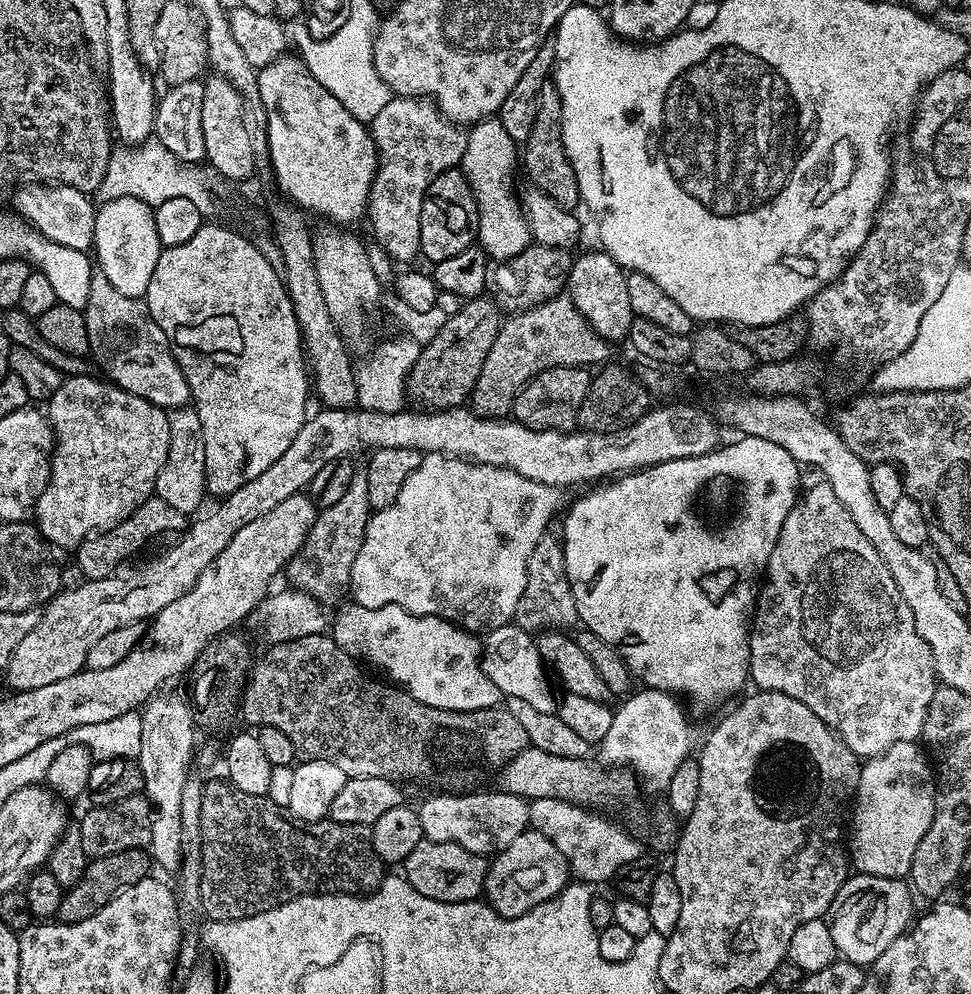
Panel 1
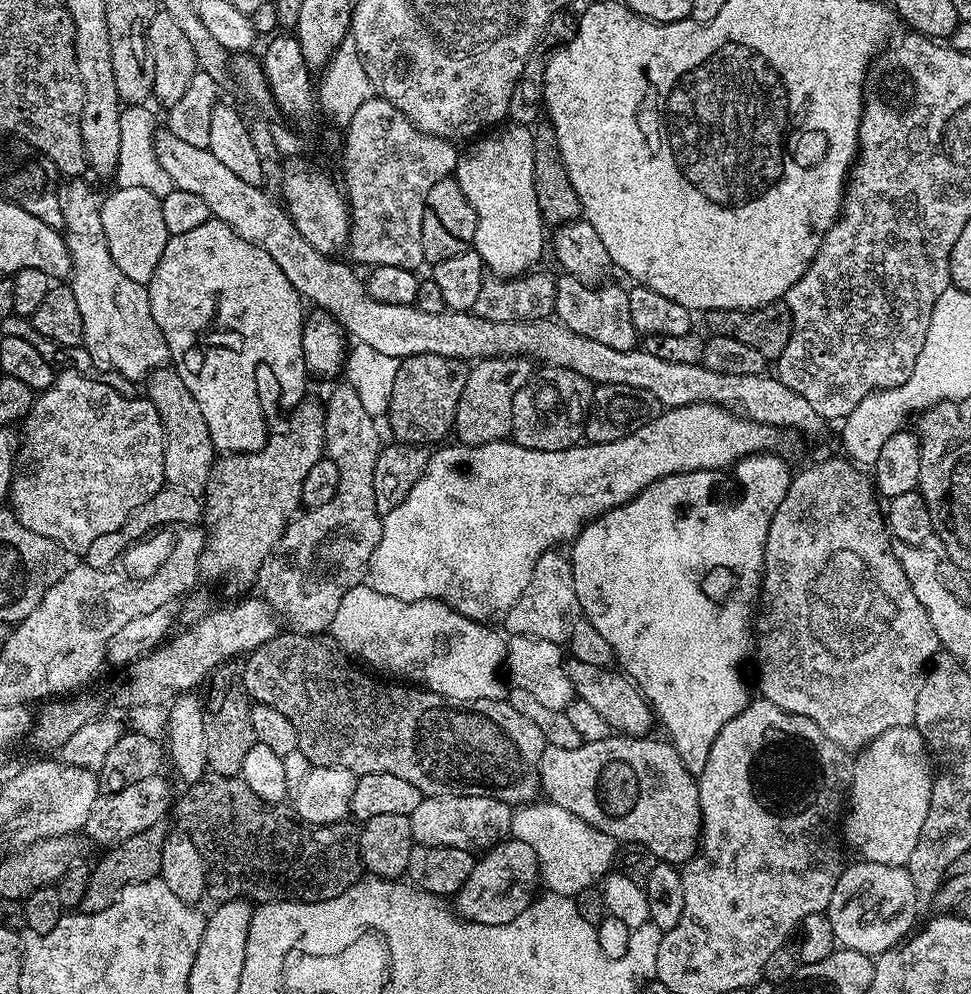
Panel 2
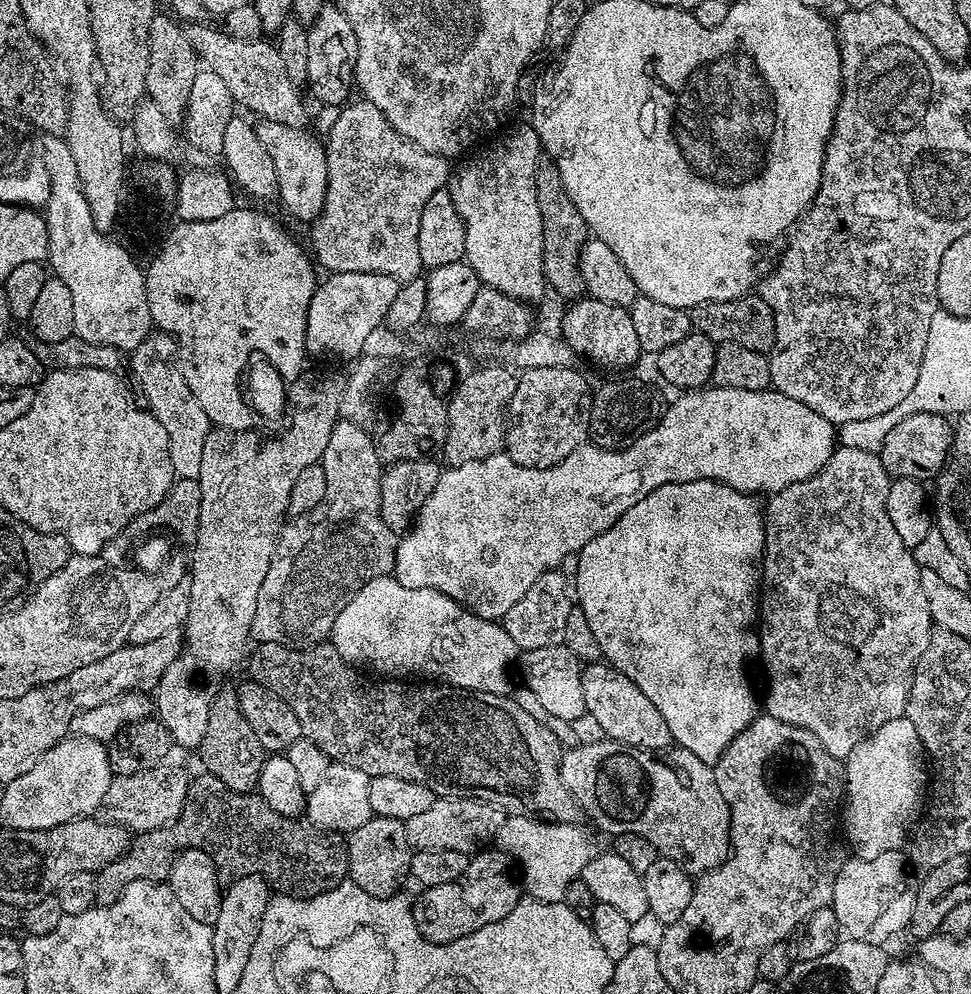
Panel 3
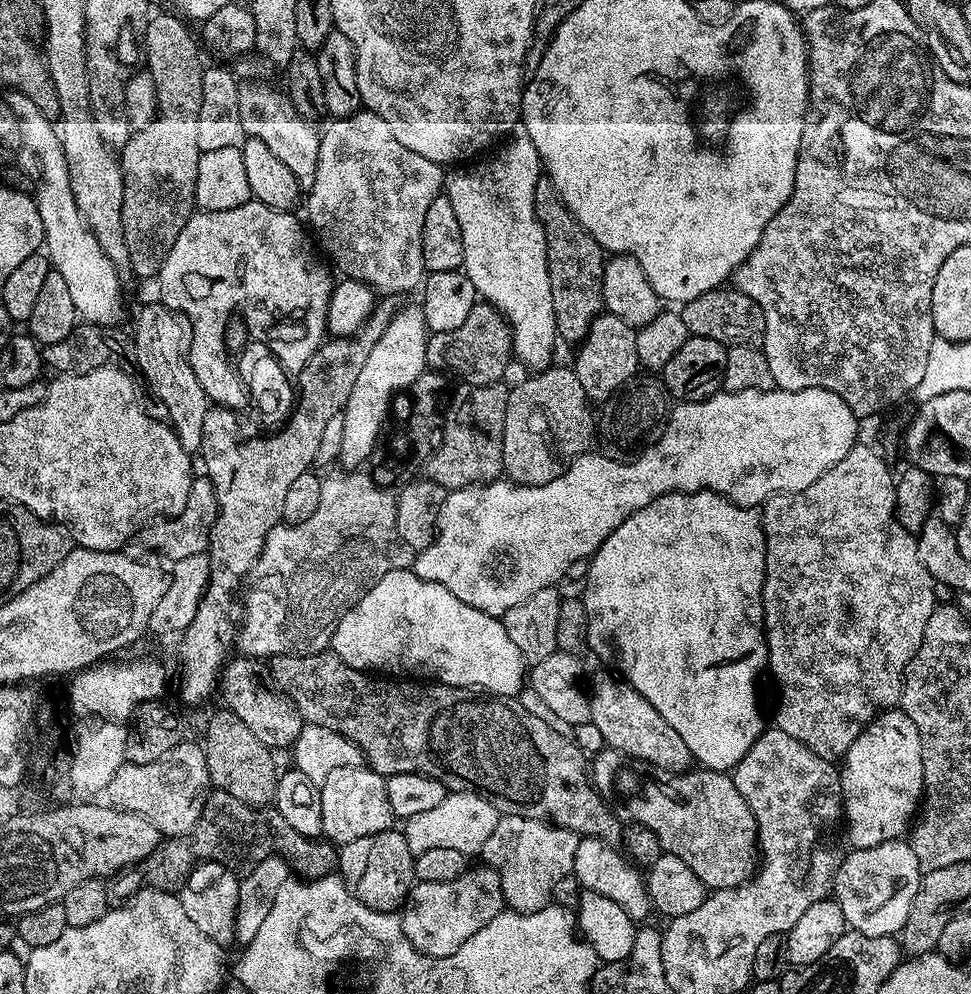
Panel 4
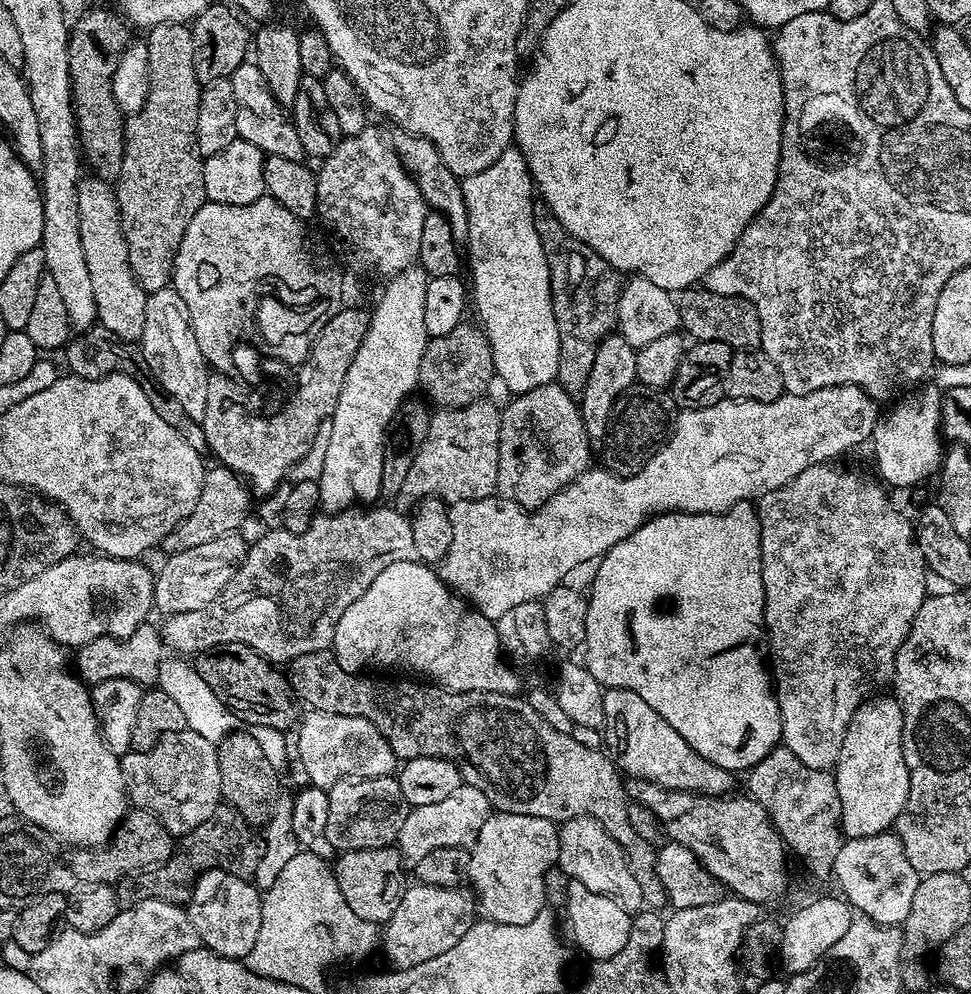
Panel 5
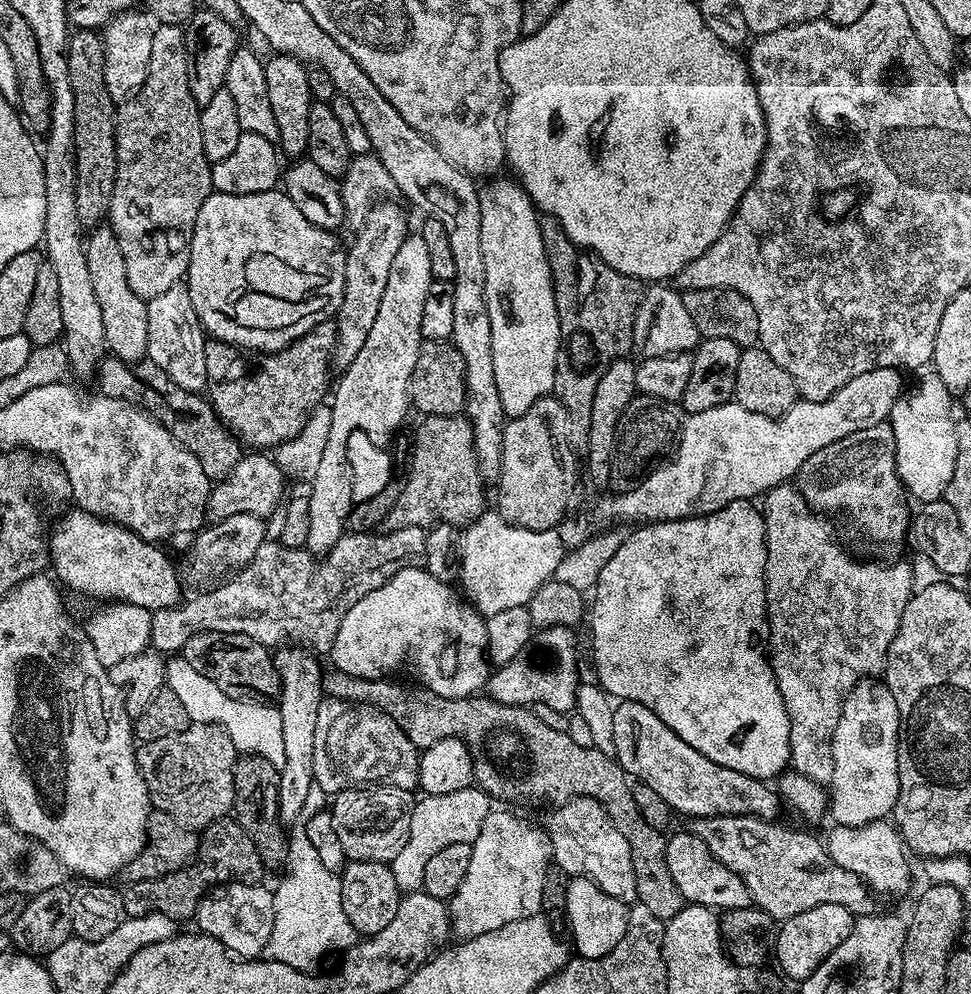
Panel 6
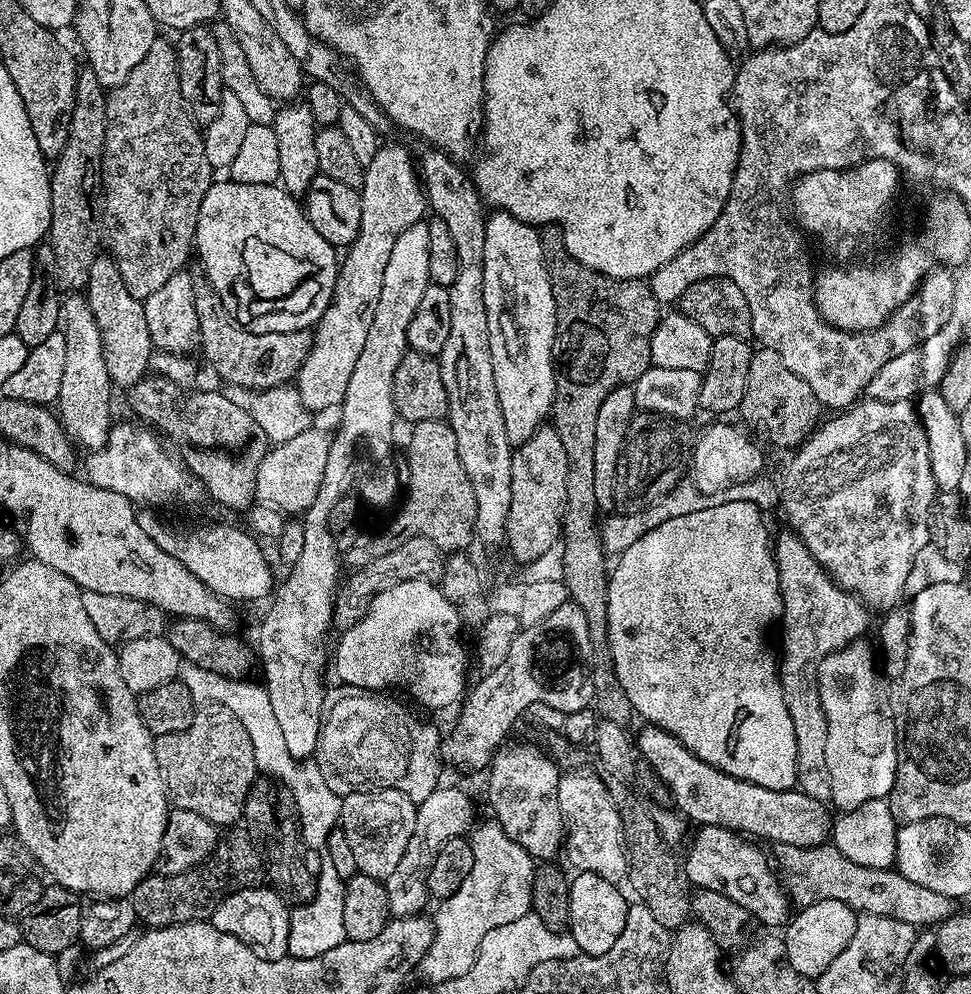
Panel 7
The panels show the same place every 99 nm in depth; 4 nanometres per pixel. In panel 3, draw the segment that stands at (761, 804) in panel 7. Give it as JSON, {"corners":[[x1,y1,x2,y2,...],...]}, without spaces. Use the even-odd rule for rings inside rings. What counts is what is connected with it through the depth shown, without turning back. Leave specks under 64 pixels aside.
{"corners":[[588,662,582,668,582,694,586,697,586,712,602,725,605,737,620,744,641,748,647,752,663,752,669,747,670,737,666,718,658,714,654,702,607,662]]}

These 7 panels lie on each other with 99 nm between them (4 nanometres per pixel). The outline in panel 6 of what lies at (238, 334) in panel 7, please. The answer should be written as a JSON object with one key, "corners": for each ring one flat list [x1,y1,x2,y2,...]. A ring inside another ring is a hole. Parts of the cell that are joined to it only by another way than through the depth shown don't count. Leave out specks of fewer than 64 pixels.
{"corners":[[332,320,314,326,314,330,298,338,290,346,280,352,269,352,264,360,249,376,244,376,244,360,239,351,231,344,220,340,209,339,205,343,206,374,208,375,207,395,217,416,234,433,241,445,252,450,275,450,280,444,293,441,308,421,308,416,329,395,328,371,334,368,334,353,336,350,336,325]]}

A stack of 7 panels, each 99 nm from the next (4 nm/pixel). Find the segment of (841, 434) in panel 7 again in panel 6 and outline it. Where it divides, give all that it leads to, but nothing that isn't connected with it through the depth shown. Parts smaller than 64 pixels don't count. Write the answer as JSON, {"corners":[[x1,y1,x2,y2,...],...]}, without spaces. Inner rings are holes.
{"corners":[[888,422,875,424,866,430,858,430,846,438,838,438,838,442,830,442,818,454,810,454,806,462,797,470,794,483,806,498,806,502,814,511,821,514,841,512,852,519,852,524,864,536,877,540,880,544,896,544,910,532,910,512,908,514,909,497,906,489,896,473,895,440]]}

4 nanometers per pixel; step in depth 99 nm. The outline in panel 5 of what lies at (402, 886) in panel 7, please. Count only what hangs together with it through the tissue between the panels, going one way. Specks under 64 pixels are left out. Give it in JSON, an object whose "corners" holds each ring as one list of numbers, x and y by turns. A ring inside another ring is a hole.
{"corners":[[462,786,454,790,442,802,433,802,430,806,418,806,405,815,398,841,398,851,405,861,420,860,430,850,438,848,454,848,471,845,476,839,478,830,488,821,490,815,490,801,482,790]]}

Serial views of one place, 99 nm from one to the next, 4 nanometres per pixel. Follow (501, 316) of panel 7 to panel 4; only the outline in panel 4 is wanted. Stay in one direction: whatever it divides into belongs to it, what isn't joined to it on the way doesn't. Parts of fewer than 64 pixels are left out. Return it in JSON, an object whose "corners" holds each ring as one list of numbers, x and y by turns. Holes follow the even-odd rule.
{"corners":[[523,126,517,127,514,134,509,135,492,154,489,160,476,162,481,164,473,163,469,172,449,171,445,175,442,192,450,198,458,226,462,226,462,270,470,278,470,282,474,282,477,297,494,305,508,321,512,328,512,351,515,359,521,360,528,370,543,370,553,363,552,351,558,345,558,337,546,262,546,238,534,214,534,186,542,175,540,155,538,150,534,150,534,142,530,142,530,134,526,134]]}

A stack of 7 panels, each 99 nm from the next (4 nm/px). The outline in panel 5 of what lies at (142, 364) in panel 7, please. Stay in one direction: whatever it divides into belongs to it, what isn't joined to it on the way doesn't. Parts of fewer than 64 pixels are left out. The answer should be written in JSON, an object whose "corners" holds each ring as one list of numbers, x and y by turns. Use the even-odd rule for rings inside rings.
{"corners":[[95,174,85,175,78,186,78,214,78,234,82,234,82,255,86,257,86,266,90,269,99,327,104,327,109,337,125,342,139,342,142,338,142,326,146,326,148,293,142,290,142,286,138,286,134,270,130,270,130,250,126,250,126,234,122,234,120,221,120,203,116,200,113,185]]}

